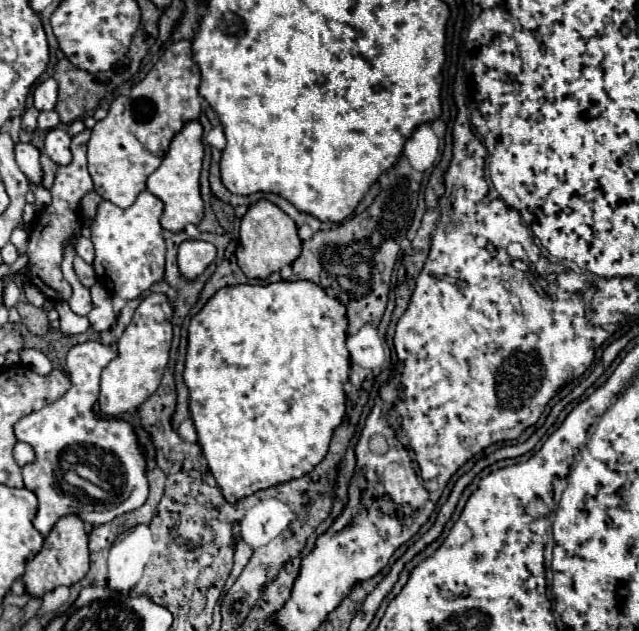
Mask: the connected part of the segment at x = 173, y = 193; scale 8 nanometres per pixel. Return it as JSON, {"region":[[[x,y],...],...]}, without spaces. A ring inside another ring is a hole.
{"region":[[[189,121],[171,141],[171,147],[149,179],[147,179],[147,189],[157,195],[163,203],[163,217],[161,217],[161,227],[167,231],[183,231],[187,223],[197,225],[203,217],[203,199],[199,193],[199,173],[201,173],[201,163],[203,163],[203,143],[201,143],[203,127],[199,121]]]}

